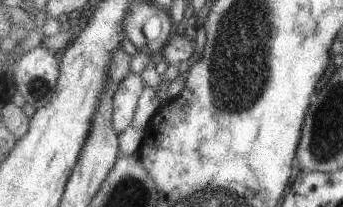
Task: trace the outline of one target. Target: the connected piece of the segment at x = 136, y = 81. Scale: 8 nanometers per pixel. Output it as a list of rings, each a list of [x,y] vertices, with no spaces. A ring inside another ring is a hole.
[[[130,74],[120,83],[113,98],[112,125],[116,129],[116,135],[121,134],[132,125],[132,119],[134,119],[134,113],[138,107],[138,99],[142,97],[145,86],[146,81],[142,74]]]

